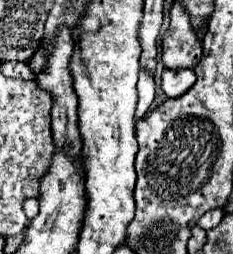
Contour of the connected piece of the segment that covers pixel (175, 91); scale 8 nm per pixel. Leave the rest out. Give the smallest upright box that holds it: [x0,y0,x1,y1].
[161,71,195,99]

